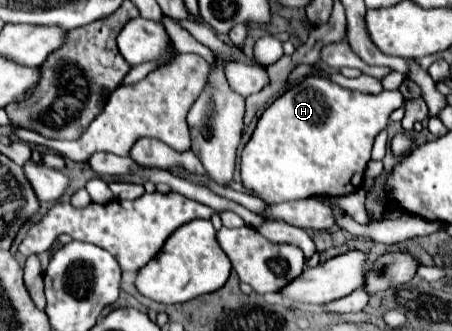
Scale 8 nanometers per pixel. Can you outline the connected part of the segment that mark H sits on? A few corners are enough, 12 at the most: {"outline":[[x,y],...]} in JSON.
{"outline":[[309,75],[259,117],[241,183],[267,205],[355,193],[401,91]]}

